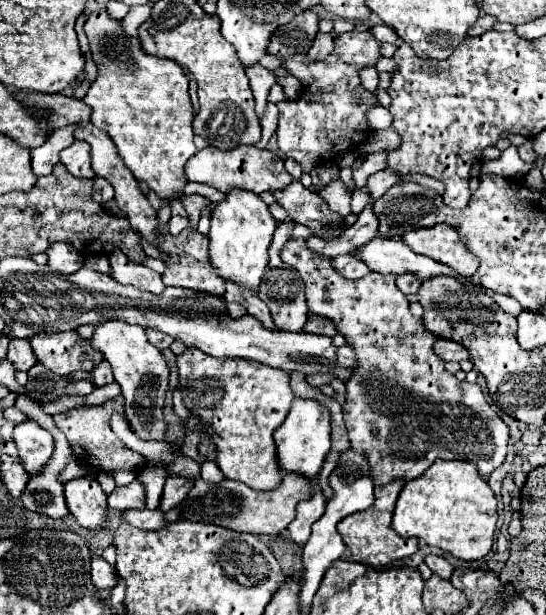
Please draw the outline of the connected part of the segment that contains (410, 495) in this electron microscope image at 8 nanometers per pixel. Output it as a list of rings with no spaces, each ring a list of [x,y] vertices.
[[[433,462],[419,478],[409,480],[395,506],[393,530],[403,536],[415,536],[429,546],[437,546],[461,560],[481,560],[493,546],[497,524],[497,500],[487,480],[471,462]]]

